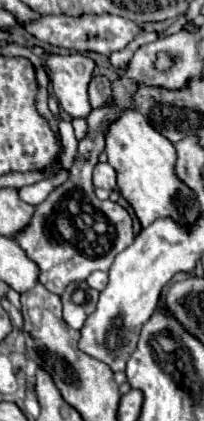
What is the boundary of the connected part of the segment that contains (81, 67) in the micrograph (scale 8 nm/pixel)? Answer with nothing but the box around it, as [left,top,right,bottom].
[30,46,96,118]

